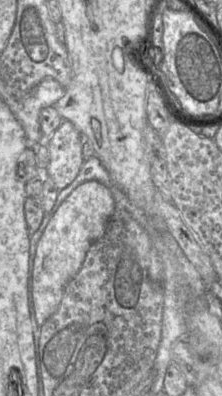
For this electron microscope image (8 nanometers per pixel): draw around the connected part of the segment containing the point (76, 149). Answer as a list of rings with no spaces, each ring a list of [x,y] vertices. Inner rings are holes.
[[[63,120],[53,134],[44,140],[49,150],[49,165],[42,171],[43,177],[51,179],[59,190],[71,184],[77,177],[83,163],[83,136],[72,122]]]

